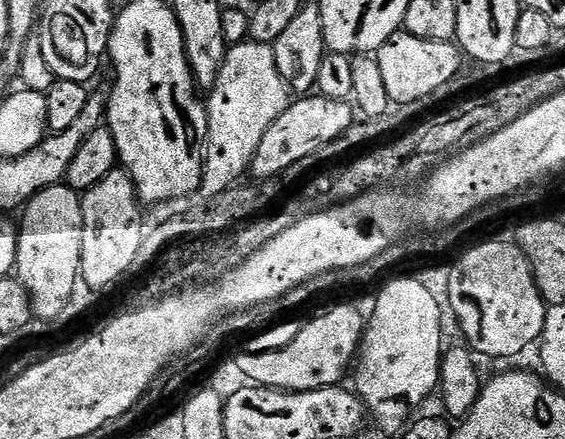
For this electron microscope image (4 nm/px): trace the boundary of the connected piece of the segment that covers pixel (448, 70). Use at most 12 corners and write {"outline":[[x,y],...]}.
{"outline":[[406,33],[377,52],[395,105],[422,104],[465,66],[454,42]]}

